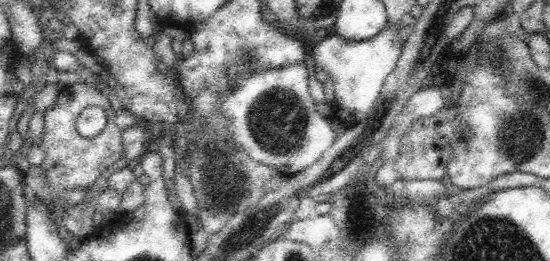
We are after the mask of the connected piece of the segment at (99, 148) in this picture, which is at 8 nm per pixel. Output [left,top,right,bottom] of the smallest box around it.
[38,82,124,196]

